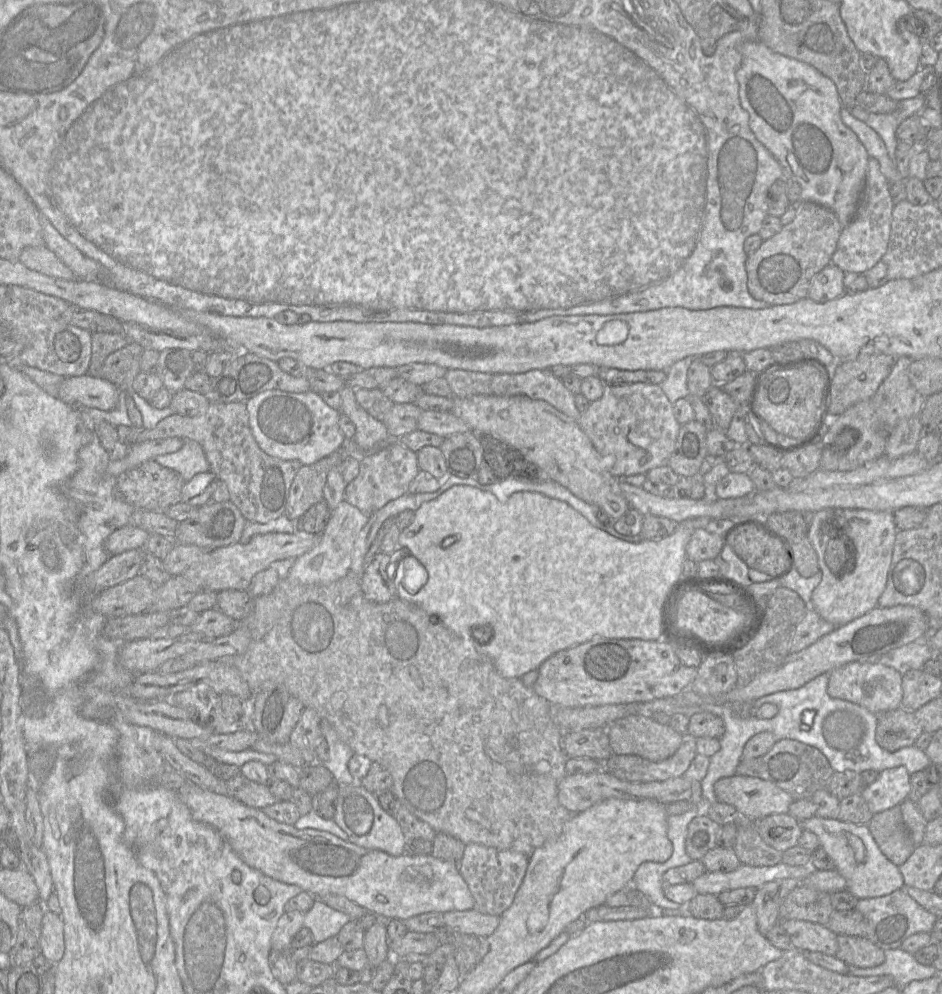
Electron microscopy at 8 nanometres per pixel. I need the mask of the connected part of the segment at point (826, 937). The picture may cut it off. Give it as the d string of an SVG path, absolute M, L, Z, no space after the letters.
M783 920L782 927L788 933L791 947L801 951L815 951L835 956L838 951L837 934L826 925L805 920Z

